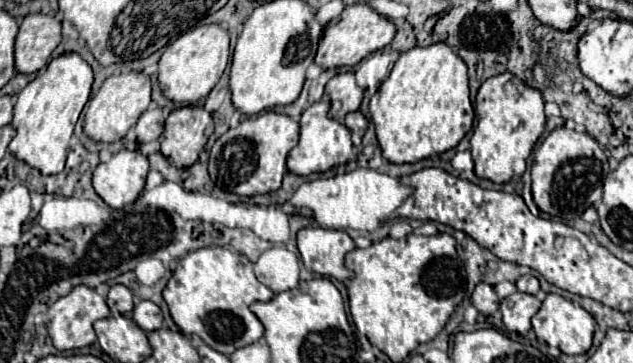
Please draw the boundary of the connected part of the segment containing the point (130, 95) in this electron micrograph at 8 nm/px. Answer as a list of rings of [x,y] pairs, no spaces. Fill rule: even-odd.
[[[128,71],[108,77],[100,87],[100,91],[88,101],[84,115],[84,133],[100,143],[112,143],[122,139],[128,133],[128,129],[136,125],[138,117],[148,109],[152,101],[150,91],[152,91],[152,81],[142,71]]]

